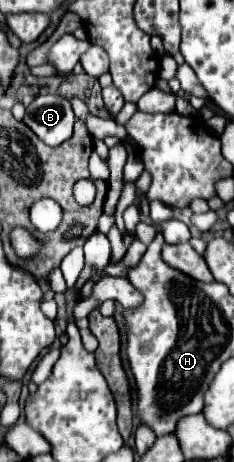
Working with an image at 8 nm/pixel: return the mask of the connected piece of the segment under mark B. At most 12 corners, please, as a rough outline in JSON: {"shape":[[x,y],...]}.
{"shape":[[38,95],[24,123],[50,147],[72,137],[70,101]]}

